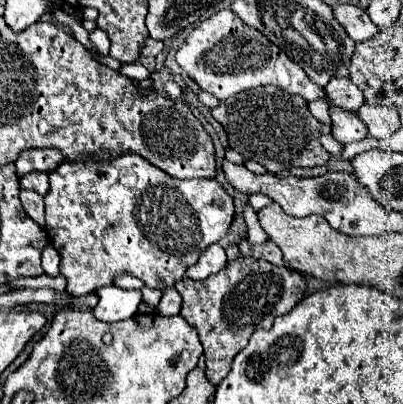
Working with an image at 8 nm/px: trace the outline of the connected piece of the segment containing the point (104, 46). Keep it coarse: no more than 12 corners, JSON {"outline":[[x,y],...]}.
{"outline":[[95,28],[89,38],[97,52],[109,54],[109,38],[101,28]]}

